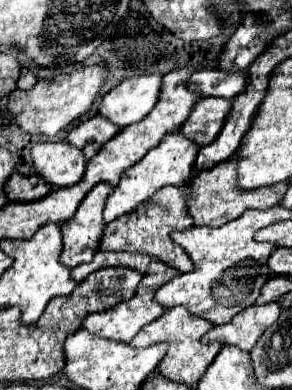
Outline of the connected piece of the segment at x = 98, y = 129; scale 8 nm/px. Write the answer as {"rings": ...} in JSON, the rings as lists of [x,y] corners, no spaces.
{"rings":[[[94,116],[86,122],[82,122],[80,126],[76,126],[74,130],[68,132],[66,142],[76,144],[76,148],[84,148],[88,142],[98,142],[104,144],[110,138],[114,138],[118,134],[120,128],[116,128],[116,124],[112,124],[106,116]]]}

